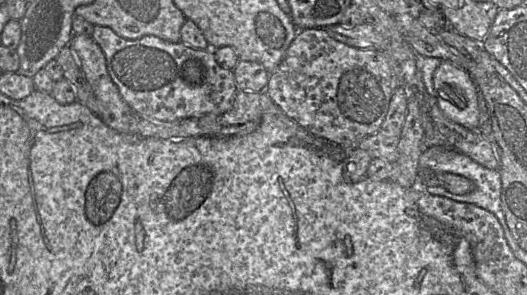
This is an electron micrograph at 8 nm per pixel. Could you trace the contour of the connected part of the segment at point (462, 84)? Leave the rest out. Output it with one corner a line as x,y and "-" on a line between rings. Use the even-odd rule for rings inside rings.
442,61
434,72
437,104
451,121
468,129
478,129
479,105
476,85
468,71

